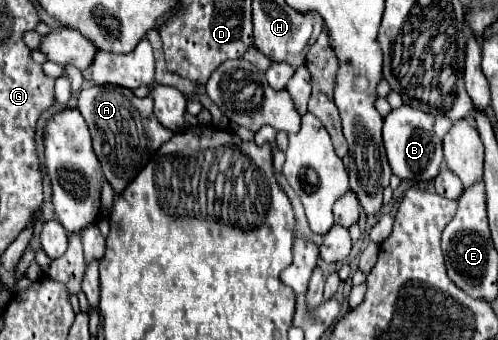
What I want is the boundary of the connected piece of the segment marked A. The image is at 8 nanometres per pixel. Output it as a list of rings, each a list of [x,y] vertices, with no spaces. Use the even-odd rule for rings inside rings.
[[[99,85],[87,87],[79,93],[77,109],[87,121],[87,127],[93,137],[93,149],[101,161],[105,179],[113,185],[115,193],[119,195],[131,179],[145,167],[151,155],[171,139],[173,131],[163,127],[153,115],[153,99],[151,97],[137,97],[131,89],[119,85]]]

